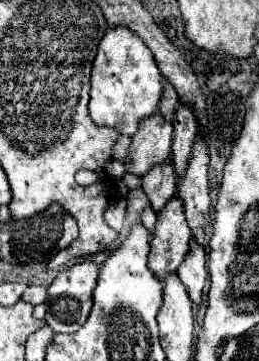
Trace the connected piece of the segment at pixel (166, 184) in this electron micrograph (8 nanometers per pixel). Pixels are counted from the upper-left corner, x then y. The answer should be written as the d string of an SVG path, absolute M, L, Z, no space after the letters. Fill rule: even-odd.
M164 162L164 166L156 166L142 176L142 190L146 192L152 210L158 214L176 192L176 174L172 162Z

